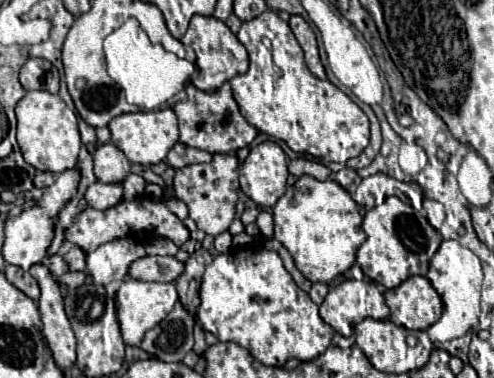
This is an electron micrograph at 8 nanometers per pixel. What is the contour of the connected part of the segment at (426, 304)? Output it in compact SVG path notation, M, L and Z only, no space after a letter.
M412 276L398 288L386 290L390 320L406 330L426 330L442 314L442 300L428 278Z

